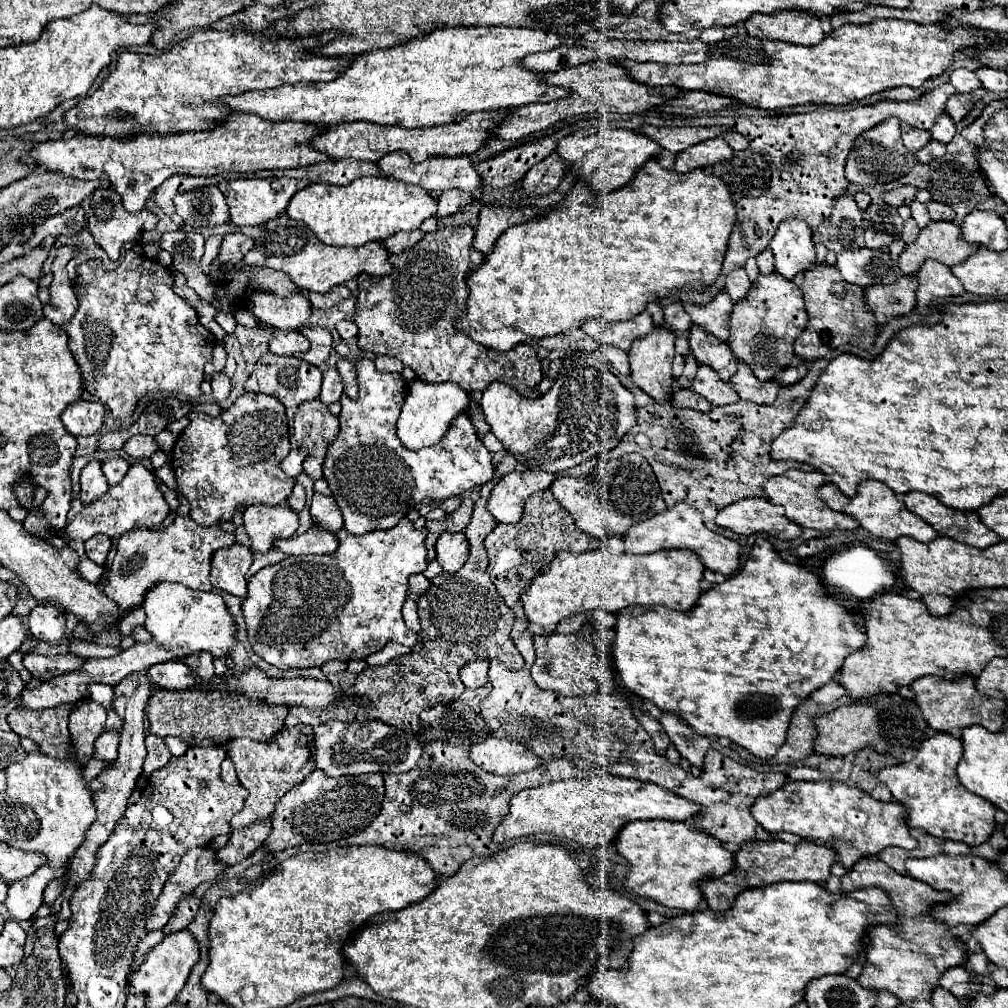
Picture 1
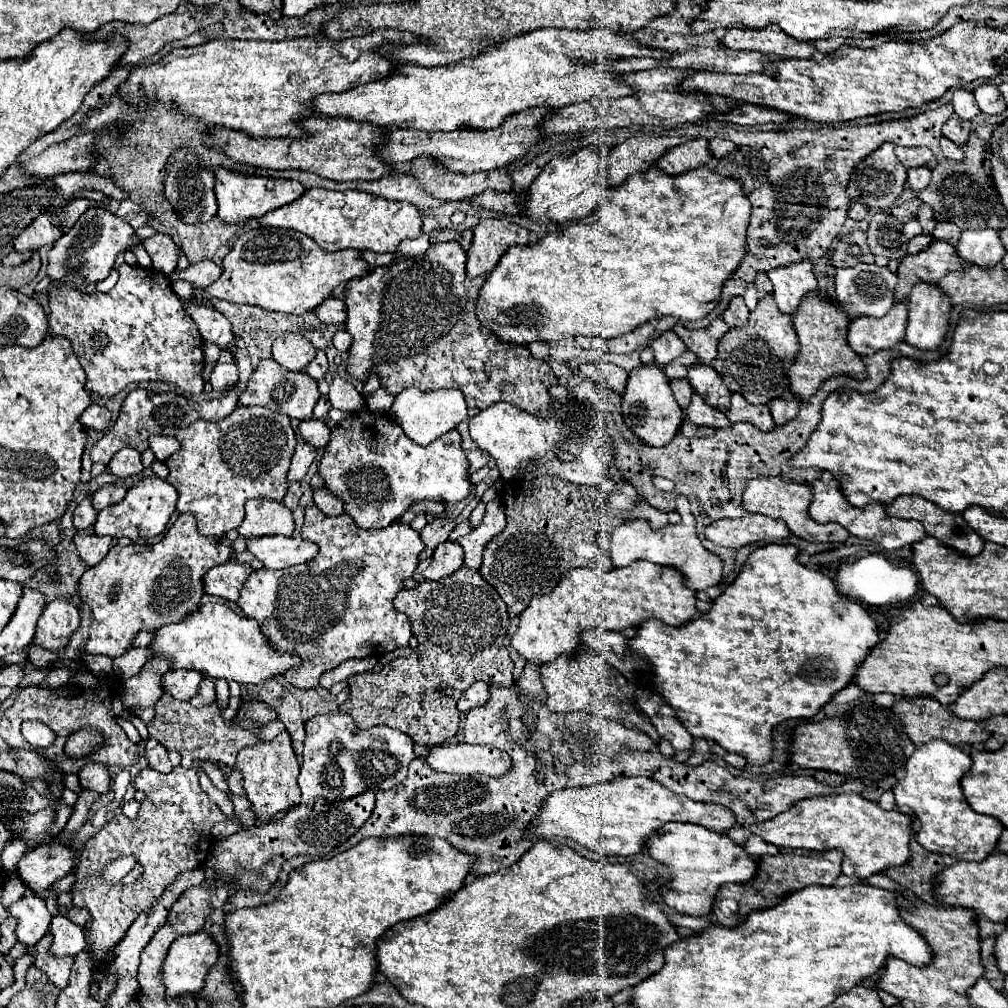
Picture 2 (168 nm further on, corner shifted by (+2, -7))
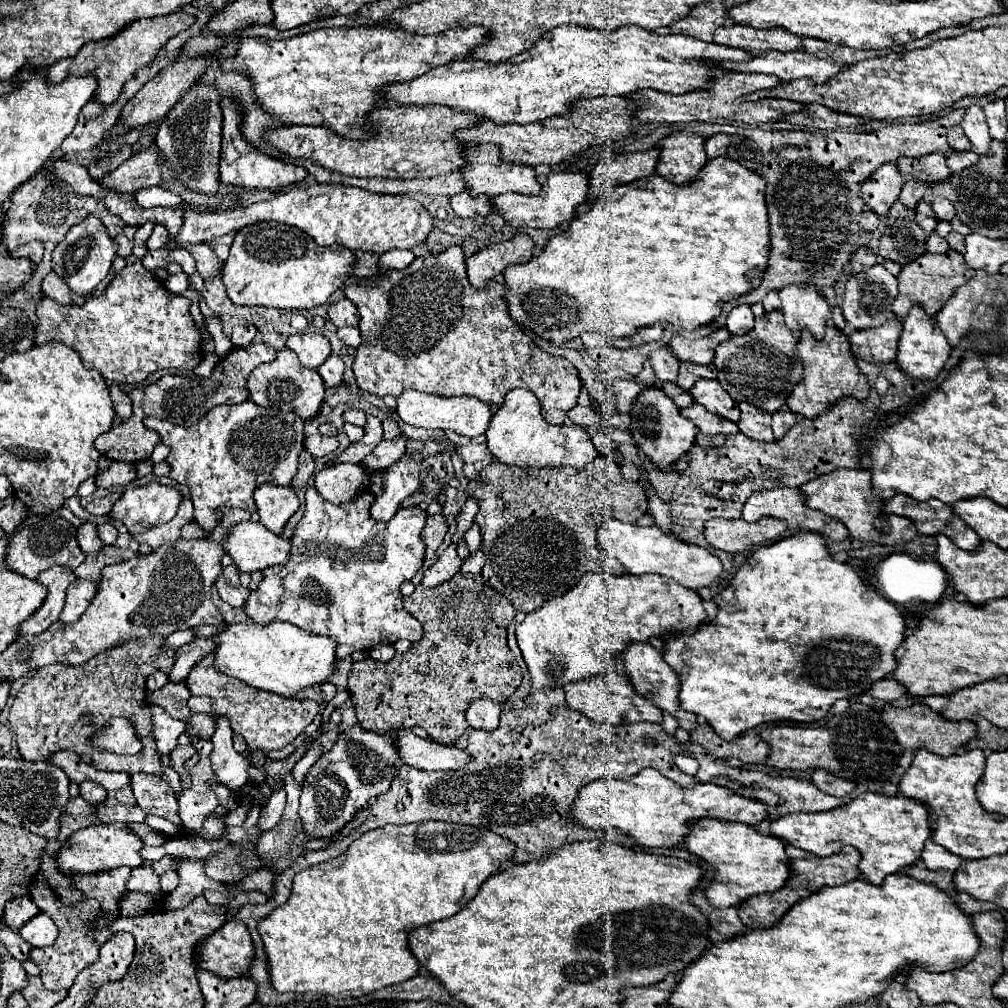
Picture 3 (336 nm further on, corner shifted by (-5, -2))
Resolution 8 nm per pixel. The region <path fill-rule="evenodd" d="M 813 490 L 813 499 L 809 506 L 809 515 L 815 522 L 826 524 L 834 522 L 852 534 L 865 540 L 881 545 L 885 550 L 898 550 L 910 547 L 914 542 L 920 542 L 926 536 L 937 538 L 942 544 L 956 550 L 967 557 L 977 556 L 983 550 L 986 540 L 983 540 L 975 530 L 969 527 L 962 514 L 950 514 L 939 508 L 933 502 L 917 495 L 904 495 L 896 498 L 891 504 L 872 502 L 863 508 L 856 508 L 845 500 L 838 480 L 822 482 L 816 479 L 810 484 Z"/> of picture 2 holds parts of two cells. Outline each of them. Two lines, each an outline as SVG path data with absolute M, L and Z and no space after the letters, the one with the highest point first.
M816 479L810 484L813 490L813 499L809 506L809 515L815 522L826 524L834 522L841 524L843 528L852 534L865 540L872 541L876 545L881 545L885 550L898 550L898 548L910 547L914 542L920 542L927 536L924 526L918 520L895 518L887 514L886 505L882 502L872 502L863 508L856 508L845 500L841 492L838 480L822 482Z
M904 495L896 498L894 502L886 505L887 514L895 518L918 520L925 528L927 536L937 538L942 544L946 544L949 548L956 550L960 554L967 557L977 556L983 550L986 540L983 540L975 530L969 527L967 521L963 518L962 514L950 514L939 508L933 502L921 498L917 495Z

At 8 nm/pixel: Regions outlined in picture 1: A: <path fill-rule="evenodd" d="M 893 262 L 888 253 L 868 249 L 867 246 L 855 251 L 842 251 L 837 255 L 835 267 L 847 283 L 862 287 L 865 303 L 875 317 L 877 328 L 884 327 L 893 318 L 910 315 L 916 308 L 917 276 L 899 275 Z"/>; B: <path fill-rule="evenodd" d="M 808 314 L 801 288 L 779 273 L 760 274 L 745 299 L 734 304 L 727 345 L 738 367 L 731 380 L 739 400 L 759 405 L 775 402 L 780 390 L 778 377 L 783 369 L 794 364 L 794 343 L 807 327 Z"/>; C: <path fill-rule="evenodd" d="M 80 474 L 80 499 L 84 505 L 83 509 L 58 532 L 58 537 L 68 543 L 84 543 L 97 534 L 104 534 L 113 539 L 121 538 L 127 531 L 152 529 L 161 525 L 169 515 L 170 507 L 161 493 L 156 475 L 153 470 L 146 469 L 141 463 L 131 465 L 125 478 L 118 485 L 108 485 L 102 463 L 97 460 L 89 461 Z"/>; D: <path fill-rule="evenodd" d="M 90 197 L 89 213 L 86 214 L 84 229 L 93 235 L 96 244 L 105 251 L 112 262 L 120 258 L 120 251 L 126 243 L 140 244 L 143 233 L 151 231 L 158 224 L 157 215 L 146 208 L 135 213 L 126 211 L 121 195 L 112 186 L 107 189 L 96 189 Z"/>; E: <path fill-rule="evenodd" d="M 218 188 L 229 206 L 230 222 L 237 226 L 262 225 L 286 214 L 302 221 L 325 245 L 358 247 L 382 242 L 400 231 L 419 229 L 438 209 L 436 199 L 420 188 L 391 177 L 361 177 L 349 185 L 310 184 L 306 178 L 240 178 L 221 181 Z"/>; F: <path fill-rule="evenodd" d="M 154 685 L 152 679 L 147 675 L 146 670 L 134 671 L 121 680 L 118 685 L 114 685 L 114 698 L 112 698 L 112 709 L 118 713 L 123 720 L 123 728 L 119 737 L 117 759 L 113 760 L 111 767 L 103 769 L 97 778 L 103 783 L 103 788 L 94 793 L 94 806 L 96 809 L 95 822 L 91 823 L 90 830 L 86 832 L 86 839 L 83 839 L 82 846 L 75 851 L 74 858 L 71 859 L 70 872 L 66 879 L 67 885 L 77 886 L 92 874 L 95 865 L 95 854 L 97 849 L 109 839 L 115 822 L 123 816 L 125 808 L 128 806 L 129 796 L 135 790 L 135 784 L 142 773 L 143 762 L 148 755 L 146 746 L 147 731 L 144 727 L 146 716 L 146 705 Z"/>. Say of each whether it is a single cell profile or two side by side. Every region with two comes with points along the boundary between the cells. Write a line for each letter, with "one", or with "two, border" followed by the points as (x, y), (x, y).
A: two, border (899, 275), (892, 284), (876, 284), (866, 286), (863, 289)
B: two, border (738, 362), (743, 362), (759, 379), (777, 380)
C: two, border (109, 486), (102, 495), (84, 506)
D: one
E: two, border (310, 184), (307, 184), (290, 199), (284, 213)
F: one

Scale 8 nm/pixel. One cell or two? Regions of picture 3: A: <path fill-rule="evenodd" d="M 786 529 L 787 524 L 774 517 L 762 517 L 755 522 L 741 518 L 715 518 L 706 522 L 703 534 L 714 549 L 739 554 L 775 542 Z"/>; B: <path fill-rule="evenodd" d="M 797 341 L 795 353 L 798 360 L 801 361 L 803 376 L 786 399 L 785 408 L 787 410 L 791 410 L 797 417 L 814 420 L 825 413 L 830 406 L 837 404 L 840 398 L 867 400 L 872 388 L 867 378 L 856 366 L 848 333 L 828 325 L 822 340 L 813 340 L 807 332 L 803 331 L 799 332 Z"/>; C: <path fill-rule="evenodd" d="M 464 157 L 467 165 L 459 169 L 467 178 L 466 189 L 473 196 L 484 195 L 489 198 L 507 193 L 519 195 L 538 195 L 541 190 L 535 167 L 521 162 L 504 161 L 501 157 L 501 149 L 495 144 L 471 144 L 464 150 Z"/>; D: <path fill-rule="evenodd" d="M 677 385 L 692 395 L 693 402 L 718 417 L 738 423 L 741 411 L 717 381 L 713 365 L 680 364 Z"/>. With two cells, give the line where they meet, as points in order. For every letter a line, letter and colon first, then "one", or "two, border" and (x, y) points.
A: one
B: one
C: one
D: two, border (716, 380), (699, 379), (689, 389), (689, 392)

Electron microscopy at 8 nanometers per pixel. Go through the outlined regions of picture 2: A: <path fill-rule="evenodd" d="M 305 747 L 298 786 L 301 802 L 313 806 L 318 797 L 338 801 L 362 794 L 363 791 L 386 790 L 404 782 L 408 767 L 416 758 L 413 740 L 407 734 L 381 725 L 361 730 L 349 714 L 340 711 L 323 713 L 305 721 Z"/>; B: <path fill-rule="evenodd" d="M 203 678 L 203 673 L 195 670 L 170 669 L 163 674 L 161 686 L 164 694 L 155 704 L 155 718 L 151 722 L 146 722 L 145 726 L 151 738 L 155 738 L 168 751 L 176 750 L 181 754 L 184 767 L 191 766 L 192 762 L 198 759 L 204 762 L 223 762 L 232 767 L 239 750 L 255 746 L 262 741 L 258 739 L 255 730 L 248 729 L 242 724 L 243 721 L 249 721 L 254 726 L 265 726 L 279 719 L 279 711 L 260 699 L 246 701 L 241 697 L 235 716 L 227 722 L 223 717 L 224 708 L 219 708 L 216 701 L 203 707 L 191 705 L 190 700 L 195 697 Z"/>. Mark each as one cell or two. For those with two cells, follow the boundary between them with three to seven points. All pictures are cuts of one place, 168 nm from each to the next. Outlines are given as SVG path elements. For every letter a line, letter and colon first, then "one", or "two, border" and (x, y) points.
A: one
B: two, border (164, 693), (168, 692), (177, 699), (189, 701)

